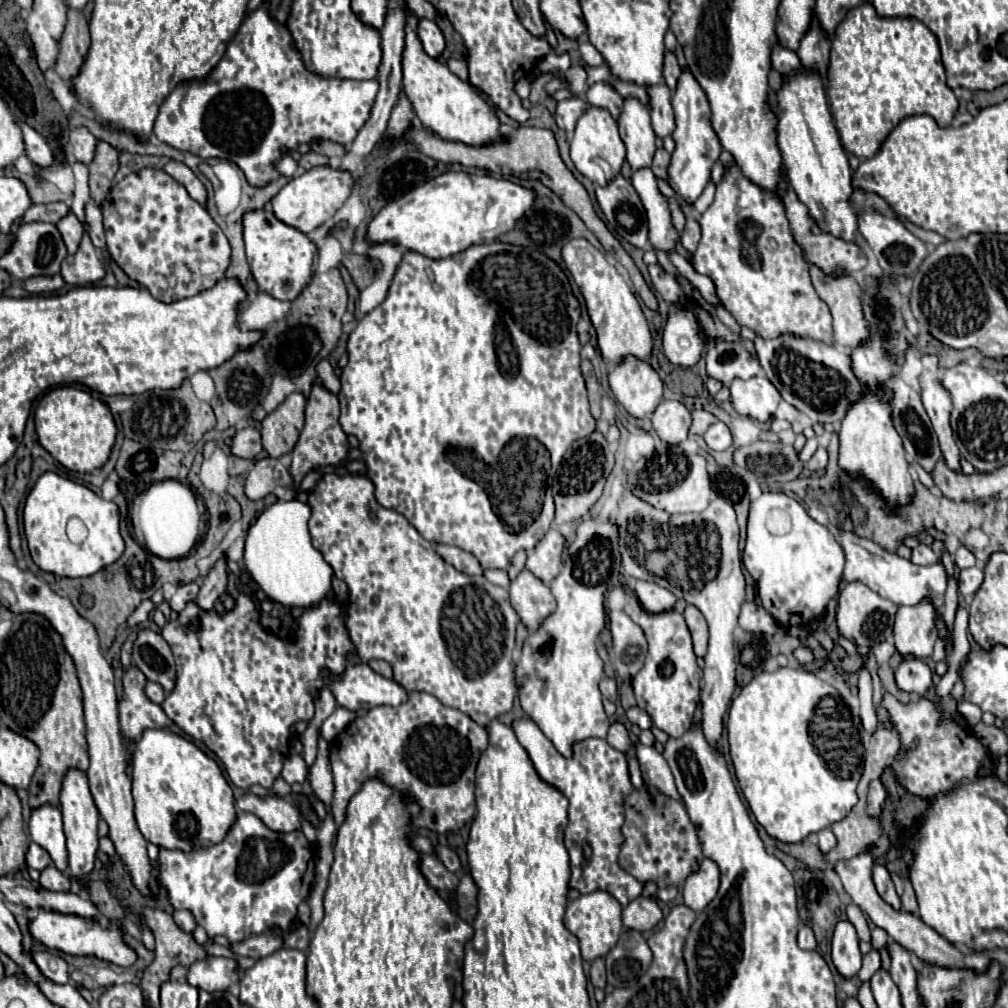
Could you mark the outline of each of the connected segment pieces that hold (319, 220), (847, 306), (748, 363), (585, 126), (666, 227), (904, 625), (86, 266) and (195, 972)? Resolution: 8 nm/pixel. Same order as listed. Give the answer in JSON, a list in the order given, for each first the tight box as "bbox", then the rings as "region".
[{"bbox":[271,166,353,234],"region":[[[315,166],[299,176],[295,176],[289,184],[285,184],[273,198],[271,208],[277,220],[281,220],[287,226],[297,228],[303,234],[313,232],[321,224],[327,224],[333,220],[335,212],[345,204],[345,200],[351,196],[353,190],[353,178],[349,172],[333,170],[331,166]]]},{"bbox":[811,266,873,348],"region":[[[811,266],[811,278],[813,278],[815,292],[829,306],[829,312],[833,316],[833,342],[847,346],[847,348],[857,348],[857,346],[865,344],[867,340],[871,340],[873,338],[871,324],[867,322],[867,318],[863,314],[863,294],[861,294],[859,284],[851,276],[829,278],[817,266]]]},{"bbox":[705,340,763,386],"region":[[[741,340],[713,344],[707,350],[705,362],[707,362],[707,374],[723,382],[725,386],[729,386],[733,378],[747,380],[763,372],[757,354],[749,354],[749,350]]]},{"bbox":[571,106,625,186],"region":[[[587,106],[583,116],[577,120],[575,138],[571,142],[571,160],[575,162],[577,170],[587,176],[591,182],[605,186],[613,176],[619,174],[621,164],[625,160],[625,146],[617,132],[617,122],[605,108]]]},{"bbox":[631,168,679,252],"region":[[[649,168],[633,170],[631,184],[637,190],[637,194],[645,206],[645,212],[647,212],[649,242],[653,244],[655,250],[671,252],[675,248],[675,242],[679,240],[679,232],[671,224],[669,206],[657,188],[653,172]]]},{"bbox":[895,598,939,658],"region":[[[923,598],[913,606],[901,606],[895,618],[895,648],[903,656],[927,658],[937,640],[939,608],[931,598]]]},{"bbox":[61,232,105,286],"region":[[[87,232],[83,234],[83,240],[81,240],[77,254],[65,258],[61,276],[71,286],[89,286],[89,284],[95,284],[95,282],[105,278],[103,262],[99,260]]]},{"bbox":[187,958,239,992],"region":[[[205,958],[205,960],[197,960],[191,964],[189,974],[187,974],[187,982],[195,988],[201,988],[205,992],[219,992],[219,990],[229,990],[233,984],[239,984],[239,962],[235,958]]]}]

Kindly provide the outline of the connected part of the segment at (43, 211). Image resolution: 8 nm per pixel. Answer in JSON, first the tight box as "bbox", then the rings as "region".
{"bbox":[23,202,69,224],"region":[[[51,202],[51,204],[41,204],[41,206],[31,206],[25,216],[23,222],[49,222],[49,224],[57,224],[61,218],[65,218],[69,214],[69,206],[65,202]]]}

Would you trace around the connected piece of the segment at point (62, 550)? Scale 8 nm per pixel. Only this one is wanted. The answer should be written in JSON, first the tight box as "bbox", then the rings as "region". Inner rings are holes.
{"bbox":[23,472,123,578],"region":[[[45,472],[35,482],[23,508],[23,528],[33,562],[55,576],[85,578],[93,576],[101,568],[113,564],[123,554],[123,538],[119,534],[119,508],[113,502],[103,500],[87,486],[71,482],[57,476],[55,472]],[[69,518],[79,518],[89,530],[89,536],[81,544],[73,544],[67,538],[65,526]]]}

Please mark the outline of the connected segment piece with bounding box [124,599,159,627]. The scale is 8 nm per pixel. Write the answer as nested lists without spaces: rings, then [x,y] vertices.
[[[151,599],[144,600],[130,615],[124,626],[138,626],[141,622],[148,620],[150,612],[157,608],[159,608],[159,604],[155,604]]]

